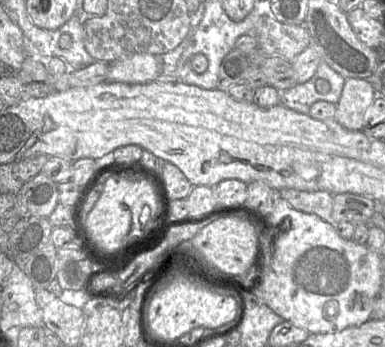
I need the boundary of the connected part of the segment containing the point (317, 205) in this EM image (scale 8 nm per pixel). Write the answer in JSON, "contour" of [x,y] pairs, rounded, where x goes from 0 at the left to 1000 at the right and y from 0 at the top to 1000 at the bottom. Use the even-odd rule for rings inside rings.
{"contour":[[[738,545],[722,553],[764,602],[816,617],[849,640],[862,637],[865,562],[847,550],[777,550]]]}

